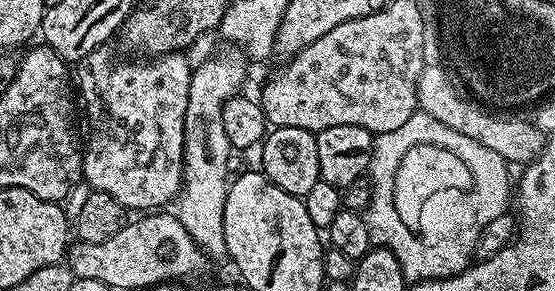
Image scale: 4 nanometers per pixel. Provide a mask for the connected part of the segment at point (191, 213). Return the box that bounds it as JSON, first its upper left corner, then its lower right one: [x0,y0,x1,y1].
[175,49,247,260]

